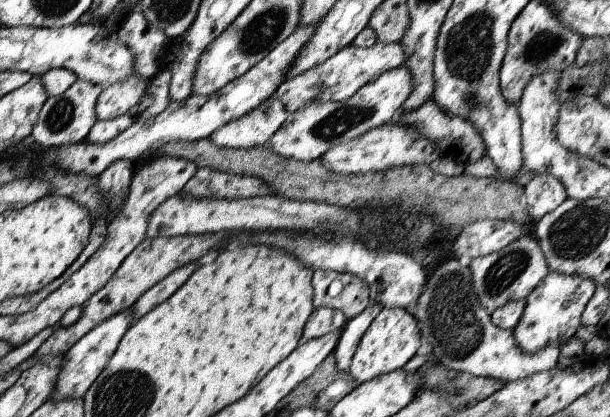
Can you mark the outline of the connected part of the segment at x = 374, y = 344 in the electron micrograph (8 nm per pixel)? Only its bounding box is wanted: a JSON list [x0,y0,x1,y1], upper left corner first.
[349,307,420,383]

